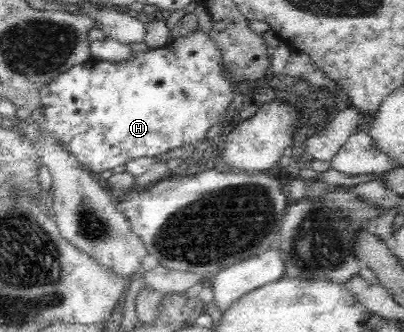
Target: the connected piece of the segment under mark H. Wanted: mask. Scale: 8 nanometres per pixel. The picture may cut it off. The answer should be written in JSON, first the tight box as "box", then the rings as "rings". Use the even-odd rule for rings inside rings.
{"box":[39,29,233,173],"rings":[[[195,29],[189,36],[176,36],[172,43],[173,46],[162,46],[159,50],[132,54],[124,63],[91,58],[61,73],[40,90],[43,117],[39,127],[94,173],[111,172],[137,158],[154,158],[185,143],[196,147],[197,142],[205,138],[207,128],[223,120],[225,110],[233,100],[233,92],[221,76],[220,49],[205,32]]]}

